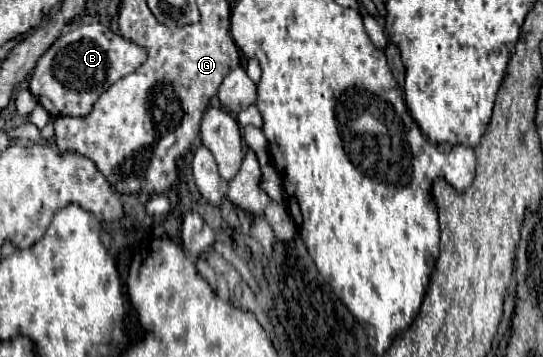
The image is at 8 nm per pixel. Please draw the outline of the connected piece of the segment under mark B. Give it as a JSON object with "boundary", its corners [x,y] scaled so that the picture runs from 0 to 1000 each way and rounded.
{"boundary":[[[186,64],[149,70],[112,98],[94,126],[94,137],[72,165],[53,221],[53,255],[101,328],[153,328],[164,322],[171,289],[190,255],[197,255],[197,244],[249,199],[267,171],[271,143],[263,132],[208,92],[201,76]]]}

